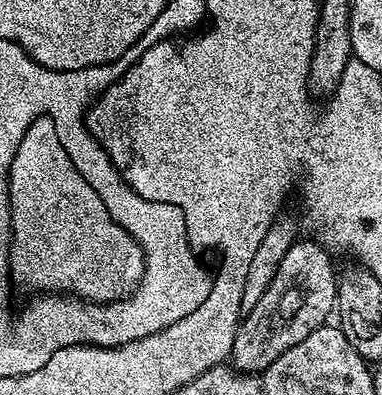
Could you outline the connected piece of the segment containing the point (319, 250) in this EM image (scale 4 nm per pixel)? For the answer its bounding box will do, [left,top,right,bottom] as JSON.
[229,238,338,373]

